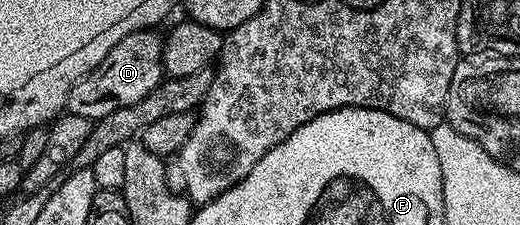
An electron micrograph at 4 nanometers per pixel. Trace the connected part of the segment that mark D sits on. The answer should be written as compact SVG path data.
M141 29L132 35L124 35L108 55L84 79L80 79L68 91L66 109L69 112L86 117L91 123L104 115L112 115L112 111L120 111L120 107L132 107L132 103L140 103L148 91L152 91L164 79L162 66L163 38L157 37L154 29Z

